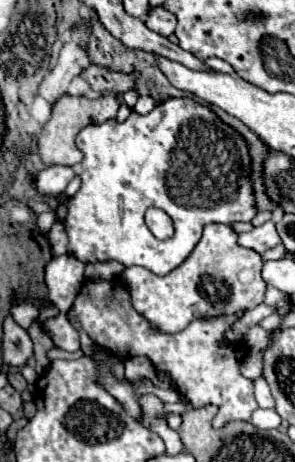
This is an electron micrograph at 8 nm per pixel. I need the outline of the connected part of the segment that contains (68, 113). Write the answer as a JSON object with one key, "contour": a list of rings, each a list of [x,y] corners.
{"contour":[[[64,94],[62,98],[58,98],[58,102],[54,104],[52,110],[52,118],[46,122],[40,138],[38,138],[38,152],[42,156],[42,160],[52,166],[52,164],[62,164],[62,166],[74,166],[78,162],[82,162],[84,154],[78,150],[76,146],[76,134],[92,124],[92,122],[104,122],[108,118],[114,118],[116,112],[120,108],[120,100],[114,94],[102,94],[100,98],[86,98],[86,96],[70,96]]]}

